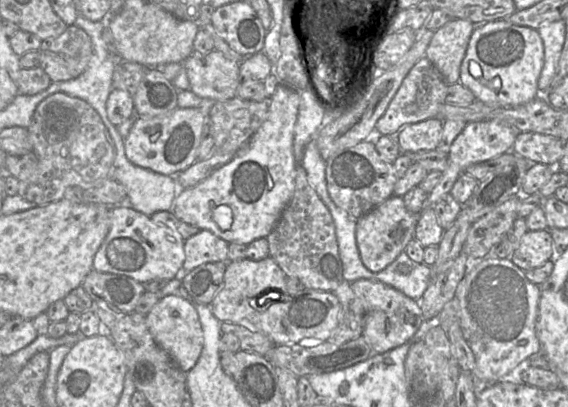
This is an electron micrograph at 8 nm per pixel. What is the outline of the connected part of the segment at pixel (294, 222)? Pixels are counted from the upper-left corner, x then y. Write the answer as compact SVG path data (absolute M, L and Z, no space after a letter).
M296 164L293 196L266 238L269 256L275 260L286 277L297 277L305 288L334 291L344 281L333 218L309 184L302 165Z

